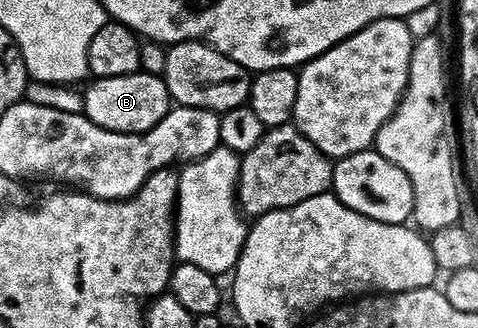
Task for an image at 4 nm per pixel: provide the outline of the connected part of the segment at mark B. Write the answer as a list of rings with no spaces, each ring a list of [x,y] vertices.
[[[141,71],[130,75],[97,77],[88,87],[84,93],[82,111],[91,121],[98,123],[98,127],[106,127],[106,131],[145,133],[150,131],[150,127],[162,123],[174,105],[163,76],[154,73]]]

